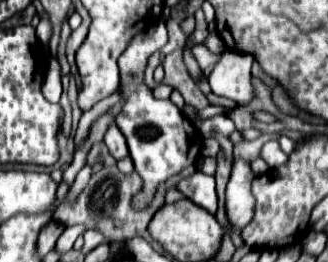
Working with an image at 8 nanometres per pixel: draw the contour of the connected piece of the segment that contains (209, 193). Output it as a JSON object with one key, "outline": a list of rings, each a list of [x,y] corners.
{"outline":[[[201,171],[193,173],[191,177],[185,177],[177,183],[177,189],[191,199],[193,203],[197,203],[199,207],[207,209],[209,213],[217,211],[217,195],[215,195],[215,177],[205,175]]]}

